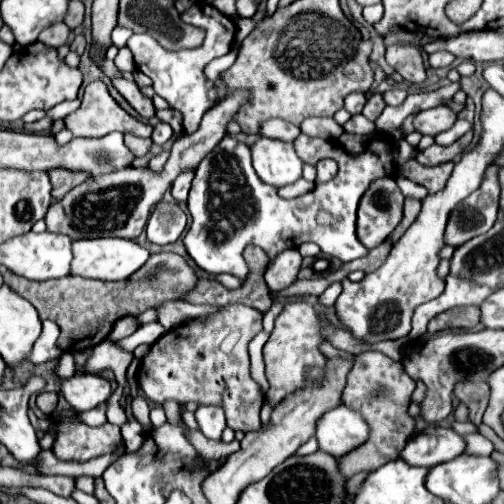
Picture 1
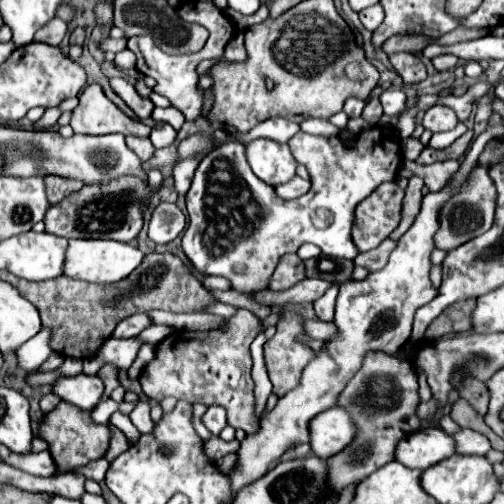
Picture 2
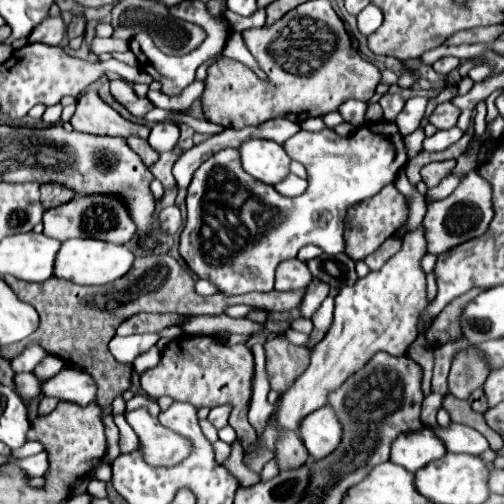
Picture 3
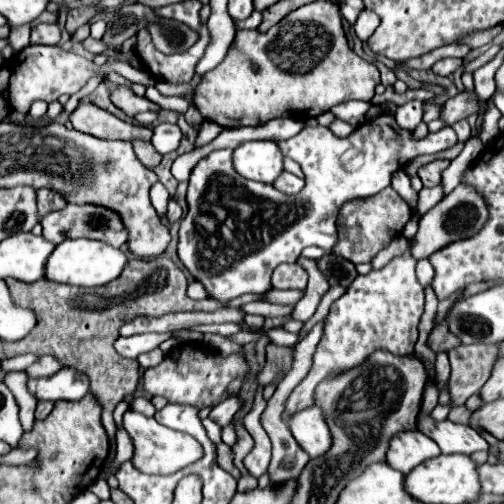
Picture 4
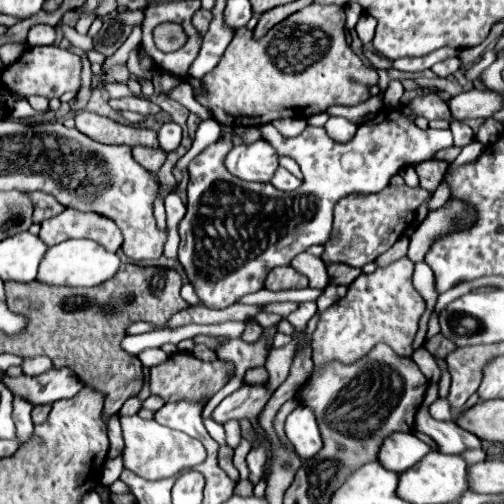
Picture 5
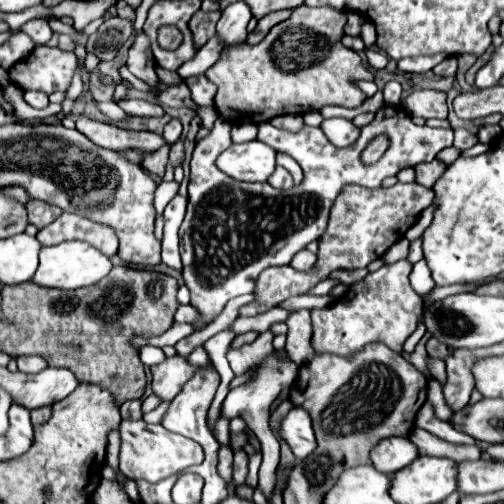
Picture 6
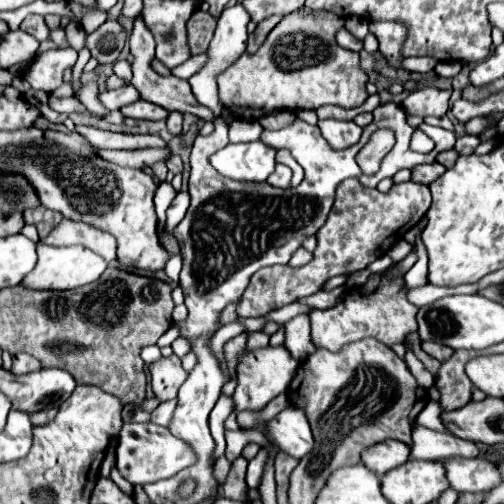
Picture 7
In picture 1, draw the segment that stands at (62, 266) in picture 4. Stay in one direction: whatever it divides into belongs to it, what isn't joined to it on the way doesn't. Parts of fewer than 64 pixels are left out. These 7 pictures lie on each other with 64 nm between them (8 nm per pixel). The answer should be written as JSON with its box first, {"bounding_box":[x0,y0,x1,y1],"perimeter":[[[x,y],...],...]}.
{"bounding_box":[72,238,150,280],"perimeter":[[[94,238],[94,240],[76,240],[72,244],[74,260],[72,260],[72,274],[94,278],[94,280],[126,280],[136,270],[144,266],[150,252],[134,240],[124,238]]]}

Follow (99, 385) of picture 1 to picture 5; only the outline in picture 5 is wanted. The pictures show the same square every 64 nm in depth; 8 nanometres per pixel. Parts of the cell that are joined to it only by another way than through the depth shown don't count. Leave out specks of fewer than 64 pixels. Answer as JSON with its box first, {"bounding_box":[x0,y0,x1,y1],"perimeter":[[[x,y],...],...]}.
{"bounding_box":[2,368,84,406],"perimeter":[[[54,368],[52,372],[44,372],[40,376],[20,376],[18,380],[8,380],[4,376],[2,382],[14,394],[20,392],[20,396],[30,400],[34,406],[72,398],[84,388],[84,382],[70,368]]]}

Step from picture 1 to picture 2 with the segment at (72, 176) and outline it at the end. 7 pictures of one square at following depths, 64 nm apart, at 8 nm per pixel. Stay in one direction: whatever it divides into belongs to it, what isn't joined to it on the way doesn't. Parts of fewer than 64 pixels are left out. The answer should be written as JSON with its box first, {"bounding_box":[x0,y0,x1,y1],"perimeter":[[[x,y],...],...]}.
{"bounding_box":[46,176,84,204],"perimeter":[[[46,176],[48,184],[48,200],[50,204],[58,204],[64,196],[68,196],[74,190],[80,190],[84,186],[82,180],[74,178],[62,178],[62,176]]]}

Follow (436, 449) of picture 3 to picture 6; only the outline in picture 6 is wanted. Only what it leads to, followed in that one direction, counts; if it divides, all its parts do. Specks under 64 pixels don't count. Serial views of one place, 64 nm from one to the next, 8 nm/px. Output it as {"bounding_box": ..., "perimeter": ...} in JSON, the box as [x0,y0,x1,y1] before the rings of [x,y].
{"bounding_box":[372,436,420,474],"perimeter":[[[392,436],[392,438],[384,438],[372,450],[372,464],[380,468],[380,472],[384,474],[394,474],[410,466],[418,456],[420,456],[420,450],[410,438]]]}

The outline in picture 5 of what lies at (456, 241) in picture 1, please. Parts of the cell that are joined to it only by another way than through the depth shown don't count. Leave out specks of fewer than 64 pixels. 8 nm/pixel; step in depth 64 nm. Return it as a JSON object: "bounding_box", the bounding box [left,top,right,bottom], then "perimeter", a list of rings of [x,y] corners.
{"bounding_box":[408,198,476,262],"perimeter":[[[450,198],[444,206],[438,210],[432,210],[414,230],[410,236],[410,250],[408,258],[412,262],[424,260],[426,252],[434,244],[434,240],[452,234],[468,230],[476,224],[476,208],[472,208],[470,202],[460,198]]]}

